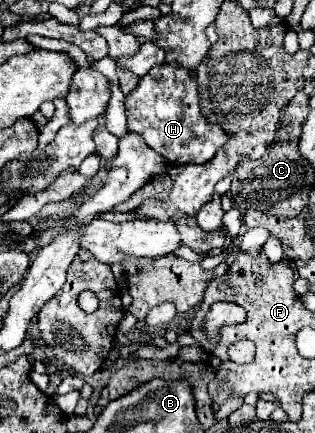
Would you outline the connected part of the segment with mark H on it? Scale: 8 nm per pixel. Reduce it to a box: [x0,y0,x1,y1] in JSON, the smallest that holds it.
[126,64,230,164]

